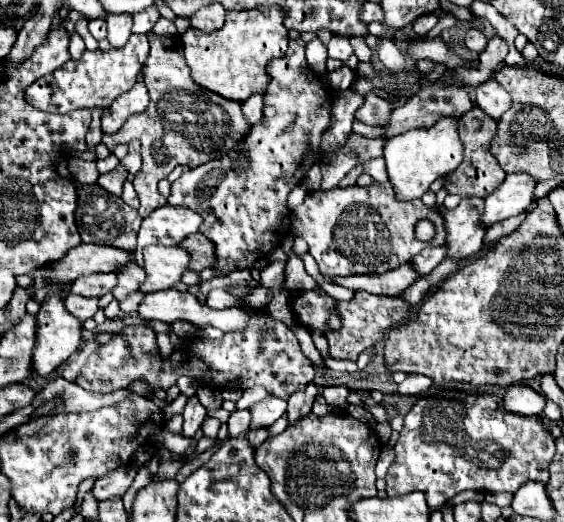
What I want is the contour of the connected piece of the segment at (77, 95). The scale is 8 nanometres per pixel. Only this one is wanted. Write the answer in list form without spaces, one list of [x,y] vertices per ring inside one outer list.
[[[133,34],[129,42],[119,50],[109,50],[109,52],[85,50],[79,60],[69,60],[65,62],[65,66],[57,68],[51,76],[43,76],[35,84],[31,84],[27,88],[25,98],[31,106],[57,114],[65,114],[77,108],[93,110],[95,106],[101,106],[105,110],[117,96],[133,88],[135,78],[147,60],[147,54],[149,54],[149,42],[145,34],[141,36]]]

